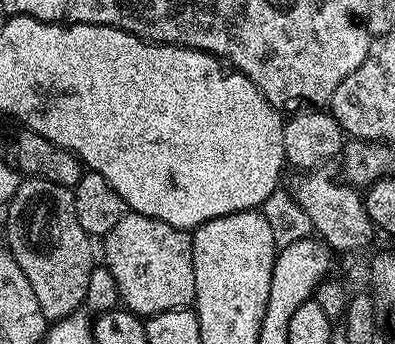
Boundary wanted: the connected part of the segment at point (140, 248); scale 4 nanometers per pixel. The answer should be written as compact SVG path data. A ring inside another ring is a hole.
M126 212L114 228L104 235L103 265L118 284L123 309L151 316L191 307L196 300L192 235L162 220Z

